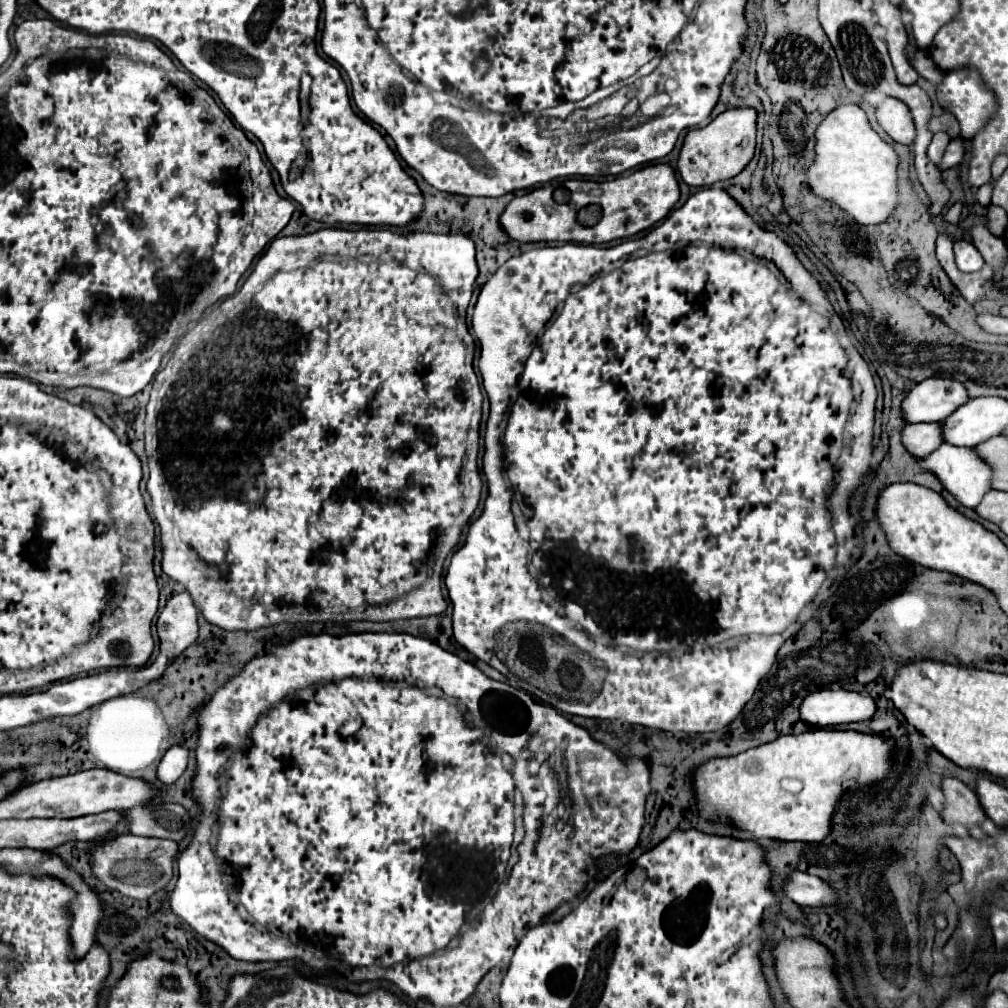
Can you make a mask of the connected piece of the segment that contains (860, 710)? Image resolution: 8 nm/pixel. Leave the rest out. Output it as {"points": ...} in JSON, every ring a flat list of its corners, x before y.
{"points":[[820,689,810,693,800,705,800,717,814,727,868,721,876,713,870,695,846,689]]}

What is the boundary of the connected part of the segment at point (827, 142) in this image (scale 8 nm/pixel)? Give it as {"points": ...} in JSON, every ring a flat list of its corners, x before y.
{"points":[[848,103,836,107,816,131,816,161,808,167,808,185,818,197,828,199,848,211,848,215,852,215,854,221,860,225,884,223,892,217,892,211,896,211,898,207,898,163,900,157,894,151,892,143,884,141,872,129,866,113,858,105]]}

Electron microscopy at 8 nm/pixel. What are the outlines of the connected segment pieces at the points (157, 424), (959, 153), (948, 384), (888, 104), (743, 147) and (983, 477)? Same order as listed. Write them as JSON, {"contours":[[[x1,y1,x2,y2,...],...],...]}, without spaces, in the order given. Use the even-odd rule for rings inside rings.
{"contours":[[[322,229,310,235,282,237,272,241,268,251,258,259,242,289,226,297,180,339,172,359,156,375,146,407,144,443,150,469,146,491,152,499,154,523,160,529,162,571,184,585,206,621,226,631,256,631,278,623,396,621,440,615,446,611,440,578,444,559,456,547,462,529,478,507,482,491,482,477,476,467,482,391,473,367,476,343,466,327,466,307,472,297,472,283,478,277,474,253,474,241,466,235,398,235,388,229],[428,273,454,275,458,279,440,279],[408,289,410,307,406,307,404,315,404,307,400,311,400,299,402,303,408,299,404,297],[216,415,230,419,232,425,228,431,220,431,216,423,212,423]],[[962,137,952,139,952,141,950,141,950,145,946,147,944,157,942,157,944,169,946,169,946,167,954,167,954,165,958,165,958,163,962,161,964,153,966,153,966,139,962,139]],[[930,377,912,387,902,401,902,413,908,423,944,421,956,407,968,403,964,383,948,377]],[[886,97,876,109,876,117,878,117,878,123,882,125,882,129,894,141,904,143,904,145,914,143,916,129,912,123,912,113,908,111,908,107,904,107,904,103,900,103,894,97]],[[734,107,714,117,706,127,688,131,678,157,678,171,682,179,692,187,704,187,736,177,754,157,756,119,758,111,754,107]],[[944,443,934,453,924,457,924,467,932,471,942,481,942,485,966,507,976,507,980,499,992,489,994,467,984,461,972,447,952,447,950,443]]]}

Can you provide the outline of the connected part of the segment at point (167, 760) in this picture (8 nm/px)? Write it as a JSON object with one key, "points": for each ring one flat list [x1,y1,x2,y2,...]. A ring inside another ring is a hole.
{"points":[[172,745,158,765,158,779,164,785,172,785,186,769,188,749,184,745]]}

